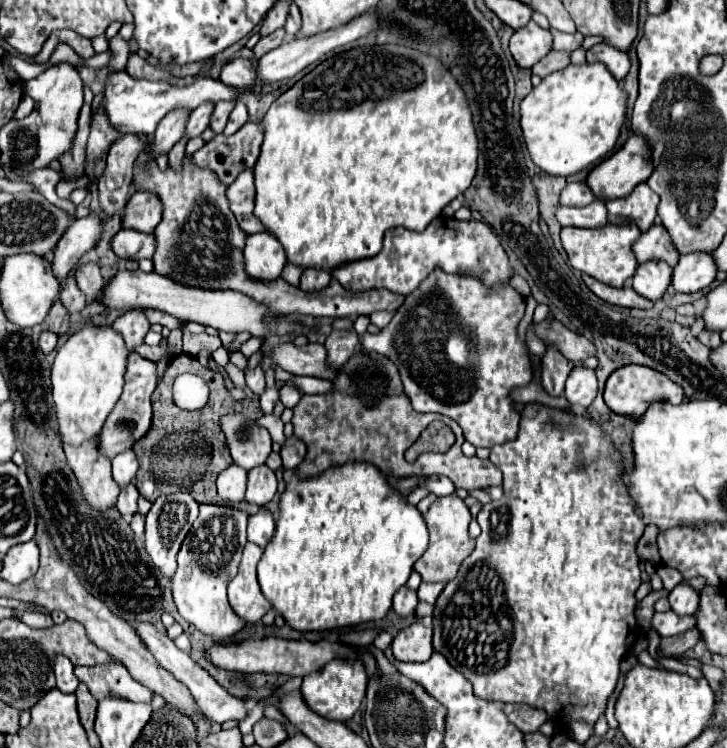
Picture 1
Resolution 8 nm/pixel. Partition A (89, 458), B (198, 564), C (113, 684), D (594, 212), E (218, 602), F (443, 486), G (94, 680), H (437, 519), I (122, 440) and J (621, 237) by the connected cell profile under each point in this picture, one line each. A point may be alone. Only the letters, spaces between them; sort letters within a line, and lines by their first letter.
A
B E
C G
D
F
H
I
J

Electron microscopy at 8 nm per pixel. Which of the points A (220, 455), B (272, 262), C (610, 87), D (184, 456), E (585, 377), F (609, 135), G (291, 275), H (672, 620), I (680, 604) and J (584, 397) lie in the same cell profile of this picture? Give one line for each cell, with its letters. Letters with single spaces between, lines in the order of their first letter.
A D
B
C F
E J
G
H
I

